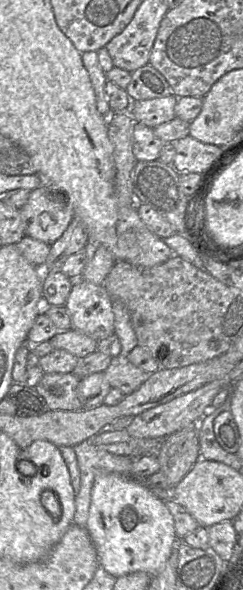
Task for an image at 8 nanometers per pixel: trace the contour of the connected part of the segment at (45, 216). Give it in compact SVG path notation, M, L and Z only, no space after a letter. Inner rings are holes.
M39 186L20 209L25 235L52 245L74 218L68 198L61 192Z

